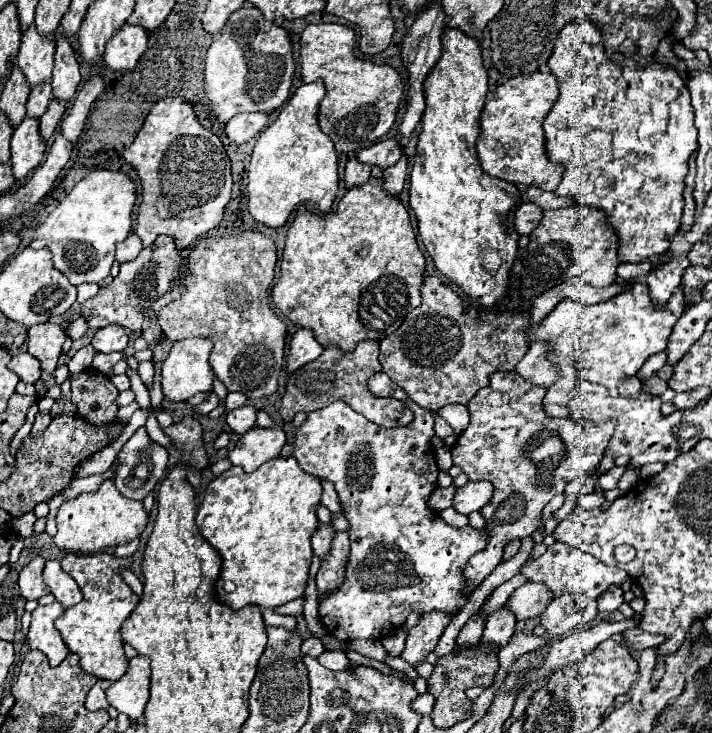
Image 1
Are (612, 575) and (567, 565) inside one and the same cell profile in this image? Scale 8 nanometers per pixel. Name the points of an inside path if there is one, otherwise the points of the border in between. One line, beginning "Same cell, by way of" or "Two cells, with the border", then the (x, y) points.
Same cell, by way of (589, 572)

